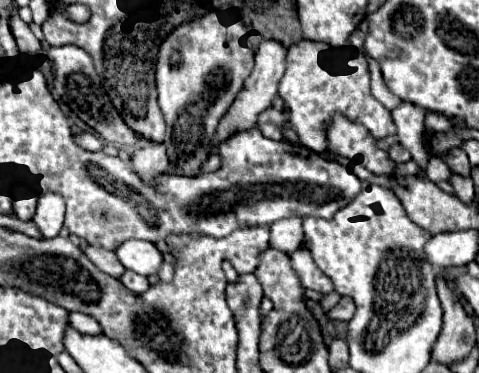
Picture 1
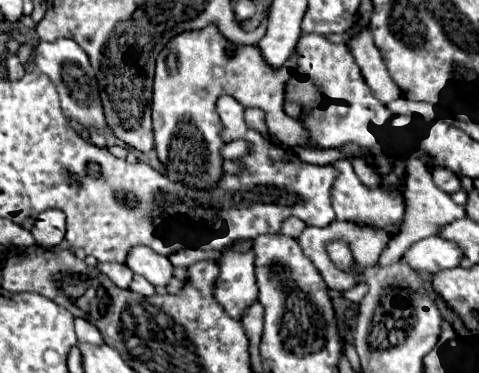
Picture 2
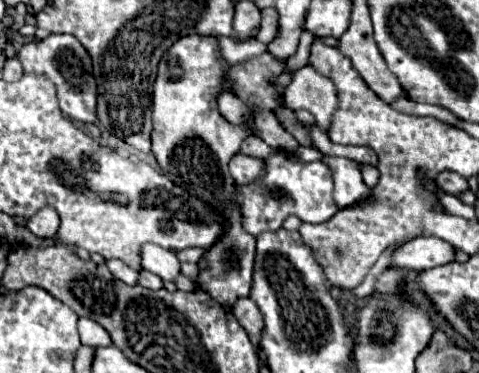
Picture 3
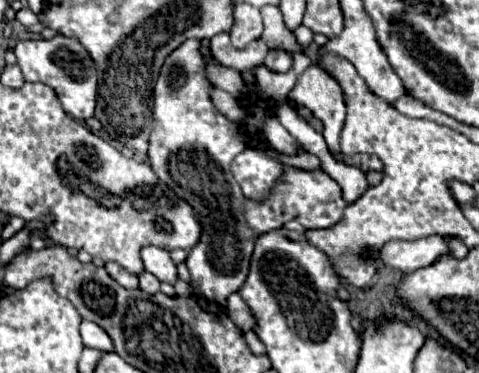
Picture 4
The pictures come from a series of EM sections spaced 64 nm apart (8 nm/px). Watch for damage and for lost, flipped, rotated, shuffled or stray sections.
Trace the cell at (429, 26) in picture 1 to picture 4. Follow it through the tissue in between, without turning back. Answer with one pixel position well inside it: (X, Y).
(449, 27)

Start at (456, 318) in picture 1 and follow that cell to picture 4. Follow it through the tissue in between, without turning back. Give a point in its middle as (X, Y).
(436, 367)

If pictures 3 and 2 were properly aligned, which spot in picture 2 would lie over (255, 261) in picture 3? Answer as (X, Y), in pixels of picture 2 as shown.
(256, 263)

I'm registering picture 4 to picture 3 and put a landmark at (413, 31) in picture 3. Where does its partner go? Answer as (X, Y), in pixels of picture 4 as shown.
(416, 32)

